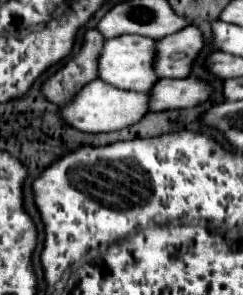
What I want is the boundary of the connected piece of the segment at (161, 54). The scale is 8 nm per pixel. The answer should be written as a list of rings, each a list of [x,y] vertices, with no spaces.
[[[186,26],[154,44],[154,72],[158,78],[186,78],[190,66],[202,50],[202,32]]]

